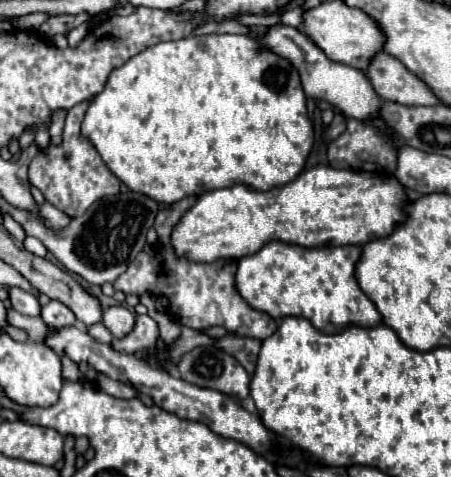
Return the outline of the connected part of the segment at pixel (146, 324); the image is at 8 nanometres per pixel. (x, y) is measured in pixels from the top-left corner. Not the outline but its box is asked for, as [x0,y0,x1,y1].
[111,316,159,354]

